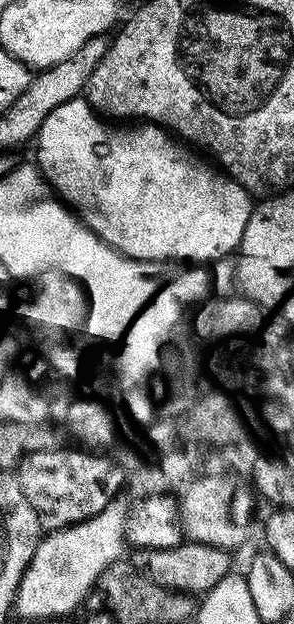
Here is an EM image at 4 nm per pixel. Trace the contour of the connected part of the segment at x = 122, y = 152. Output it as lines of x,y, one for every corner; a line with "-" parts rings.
84,99
68,101
51,115
43,123
43,127
37,132
35,146
37,145
37,158
35,164
41,170
42,177
49,183
49,188
60,200
69,206
74,214
78,213
80,224
86,225
92,236
98,237
103,243
110,245
117,253
122,253
124,257
130,257
136,261
159,261
162,263
192,263
197,267
205,267
210,263
226,260
241,245
243,230
247,228
247,219
251,215
254,202
251,200
245,188
234,181
232,177
216,168
208,169
199,158
196,152
190,151
184,144
179,143
174,134
166,131
160,125
152,123
133,123
130,129
112,129
109,125
104,125
102,118
98,116
92,105

